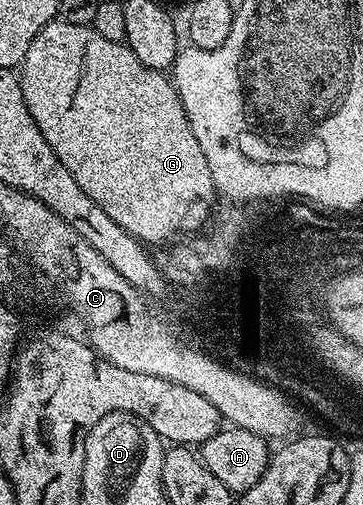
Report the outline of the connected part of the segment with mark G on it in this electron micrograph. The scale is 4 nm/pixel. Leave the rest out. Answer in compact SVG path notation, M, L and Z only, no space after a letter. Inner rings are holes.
M56 18L49 21L40 32L32 35L23 52L23 63L18 77L23 91L23 101L25 106L29 106L29 114L33 114L33 122L37 122L37 130L41 130L45 142L49 142L53 154L57 154L61 166L65 166L65 170L69 170L69 174L73 174L77 186L81 186L81 190L85 190L85 194L89 194L89 198L93 198L93 202L97 202L97 206L101 206L101 210L105 210L105 214L109 214L109 218L113 218L113 222L117 222L117 226L121 226L129 235L144 245L163 246L190 233L192 231L190 228L208 223L213 212L213 205L217 200L217 191L213 182L213 174L209 170L209 162L201 151L199 136L193 134L190 115L184 110L180 95L175 91L174 83L168 77L166 80L163 72L145 66L145 62L141 62L141 58L137 58L137 54L133 54L133 50L127 47L126 43L114 44L109 42L109 38L101 38L101 34L97 34L97 30L90 24L73 26L73 22L65 22Z

